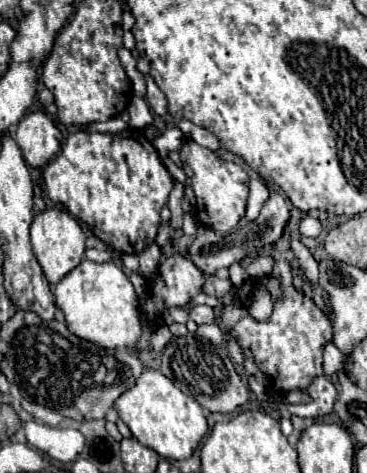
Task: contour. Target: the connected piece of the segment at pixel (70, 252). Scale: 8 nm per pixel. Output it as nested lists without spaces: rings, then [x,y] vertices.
[[[47,207],[45,211],[35,213],[29,231],[31,231],[33,253],[51,285],[59,283],[71,269],[75,269],[81,263],[81,259],[85,255],[85,235],[83,235],[77,219],[73,215],[69,215],[65,209]]]

